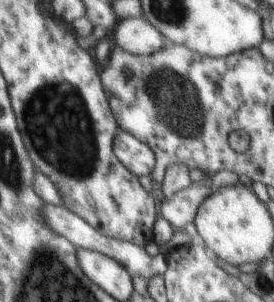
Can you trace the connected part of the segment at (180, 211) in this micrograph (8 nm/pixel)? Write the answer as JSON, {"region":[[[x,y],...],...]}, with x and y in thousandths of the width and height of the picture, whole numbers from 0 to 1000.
{"region":[[[748,593],[726,606],[697,606],[682,626],[617,652],[595,652],[584,672],[588,719],[620,738],[635,762],[668,758],[679,738],[708,732],[719,682],[763,636],[763,599]]]}

